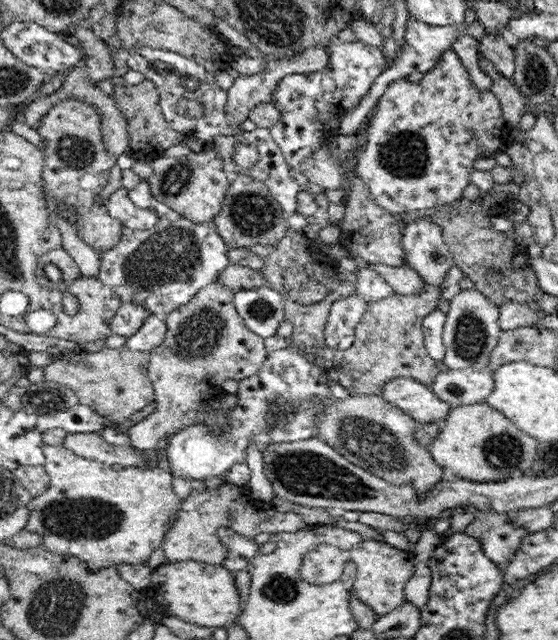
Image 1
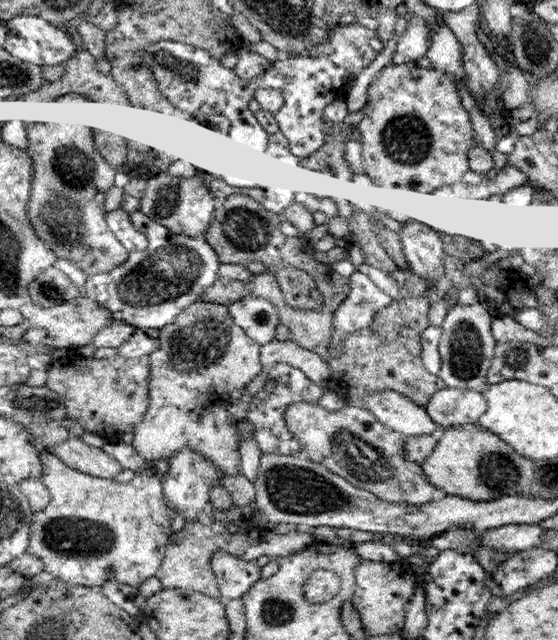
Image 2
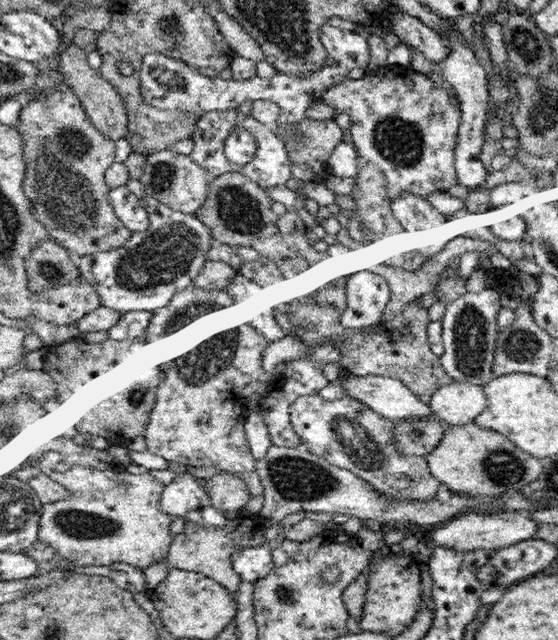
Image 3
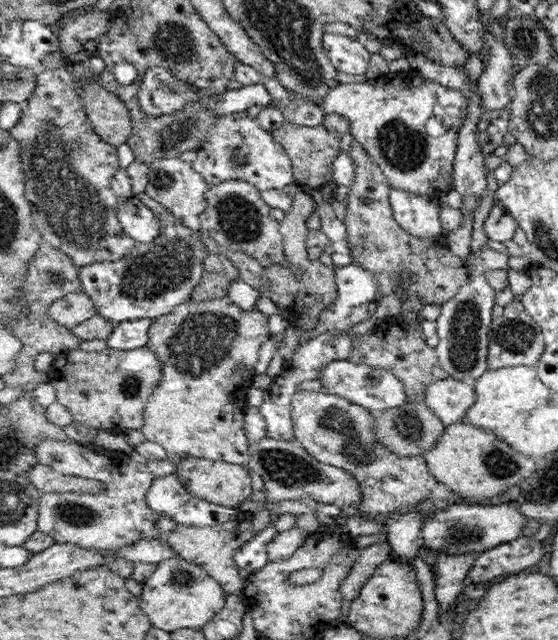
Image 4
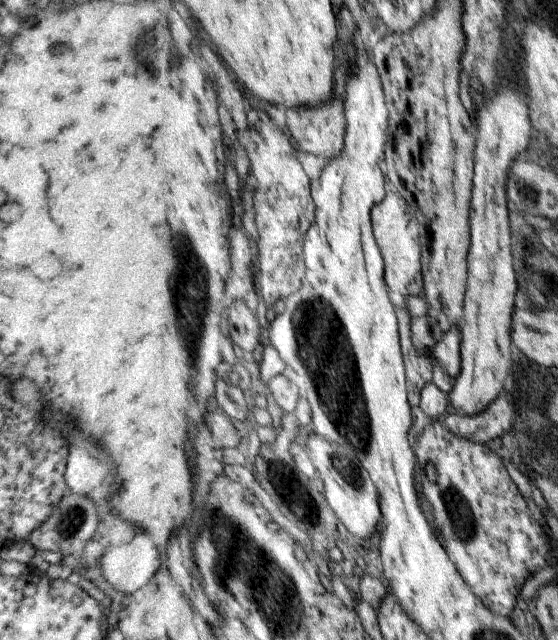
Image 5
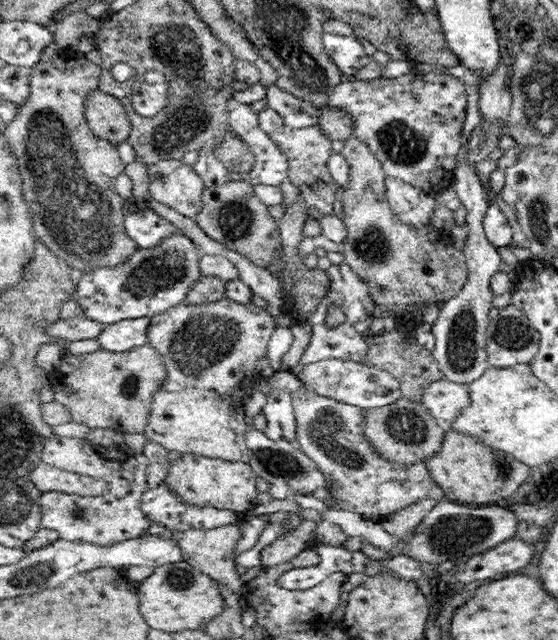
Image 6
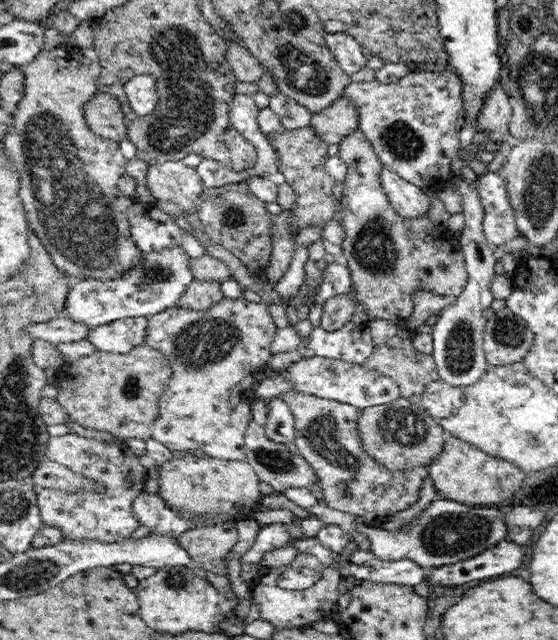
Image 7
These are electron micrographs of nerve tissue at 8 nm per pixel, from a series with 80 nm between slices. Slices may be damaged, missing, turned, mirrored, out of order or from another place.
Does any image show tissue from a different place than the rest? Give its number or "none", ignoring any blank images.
5

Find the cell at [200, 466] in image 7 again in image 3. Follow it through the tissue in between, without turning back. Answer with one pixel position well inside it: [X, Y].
[228, 493]

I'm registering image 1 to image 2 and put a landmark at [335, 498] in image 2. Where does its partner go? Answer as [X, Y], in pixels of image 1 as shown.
[338, 481]

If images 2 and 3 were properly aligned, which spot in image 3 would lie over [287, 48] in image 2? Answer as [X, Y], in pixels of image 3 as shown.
[280, 57]

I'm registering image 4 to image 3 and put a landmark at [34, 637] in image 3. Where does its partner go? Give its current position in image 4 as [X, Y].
[30, 629]

